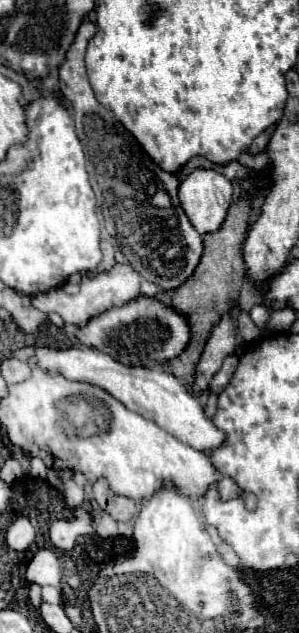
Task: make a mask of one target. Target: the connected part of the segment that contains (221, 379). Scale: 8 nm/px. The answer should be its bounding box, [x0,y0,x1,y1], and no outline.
[209,363,235,395]

